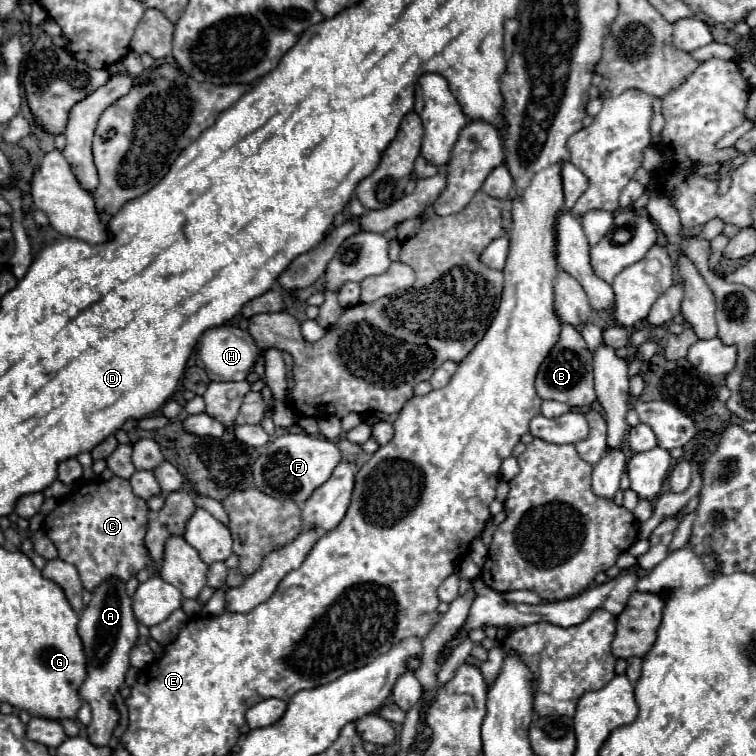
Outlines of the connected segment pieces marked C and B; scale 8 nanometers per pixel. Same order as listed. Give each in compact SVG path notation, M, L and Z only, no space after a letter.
M120 476L84 484L74 494L60 500L44 522L46 536L58 548L58 556L78 568L78 574L88 592L108 578L128 582L144 568L154 574L160 568L144 544L148 530L148 506L142 498L132 494L130 482Z
M562 326L560 340L550 350L548 358L542 362L536 376L536 392L542 400L556 400L570 404L572 408L586 408L596 402L594 378L592 378L592 354L586 348L584 338L574 326Z

